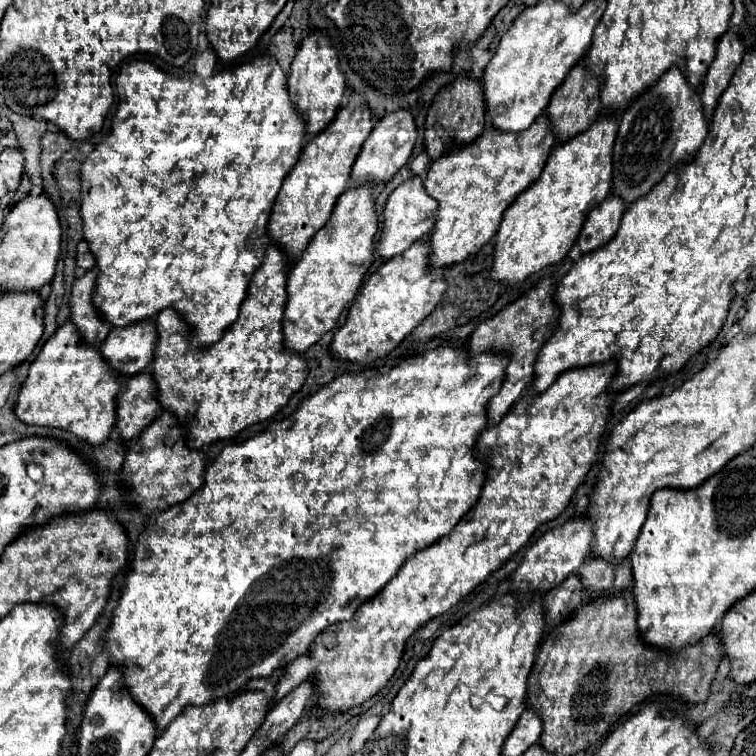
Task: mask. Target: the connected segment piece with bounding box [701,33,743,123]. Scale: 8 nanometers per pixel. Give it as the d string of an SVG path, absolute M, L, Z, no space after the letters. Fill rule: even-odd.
M731 33L723 35L717 45L719 45L717 57L709 65L709 71L701 89L701 103L703 103L703 111L709 123L711 123L713 109L719 103L721 93L727 89L735 69L741 65L741 59L743 59L743 43L741 39L737 39L737 35L731 35Z

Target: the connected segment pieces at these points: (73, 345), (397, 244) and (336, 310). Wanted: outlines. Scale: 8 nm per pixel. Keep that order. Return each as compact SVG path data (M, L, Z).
M67 321L47 339L41 353L31 363L29 375L19 391L15 415L25 425L65 429L79 441L101 445L109 439L115 425L115 395L119 385L121 377L101 359L99 349L85 347Z
M415 175L409 181L405 181L401 187L397 187L389 195L387 205L383 209L383 229L381 229L377 253L383 259L391 259L391 257L403 253L405 249L409 249L415 241L427 237L435 223L435 211L437 211L437 201L425 193L421 177Z
M371 185L347 189L339 197L325 227L315 233L309 247L287 273L289 299L283 313L283 343L293 353L303 355L313 343L331 331L341 311L357 297L375 251L377 215L371 191Z

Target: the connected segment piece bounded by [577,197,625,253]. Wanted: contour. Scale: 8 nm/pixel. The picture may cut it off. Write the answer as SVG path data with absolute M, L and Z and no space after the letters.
M607 197L605 203L599 203L589 213L589 219L585 221L585 227L581 229L581 235L577 239L581 253L591 253L609 243L609 239L613 239L619 229L623 213L625 203L621 203L621 199Z

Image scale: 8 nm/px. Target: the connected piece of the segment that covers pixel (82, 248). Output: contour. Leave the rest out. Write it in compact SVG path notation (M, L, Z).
M79 241L77 251L75 251L75 263L77 263L77 267L81 267L85 271L91 271L93 269L93 261L95 259L91 257L91 251L89 251L87 243L85 241Z

